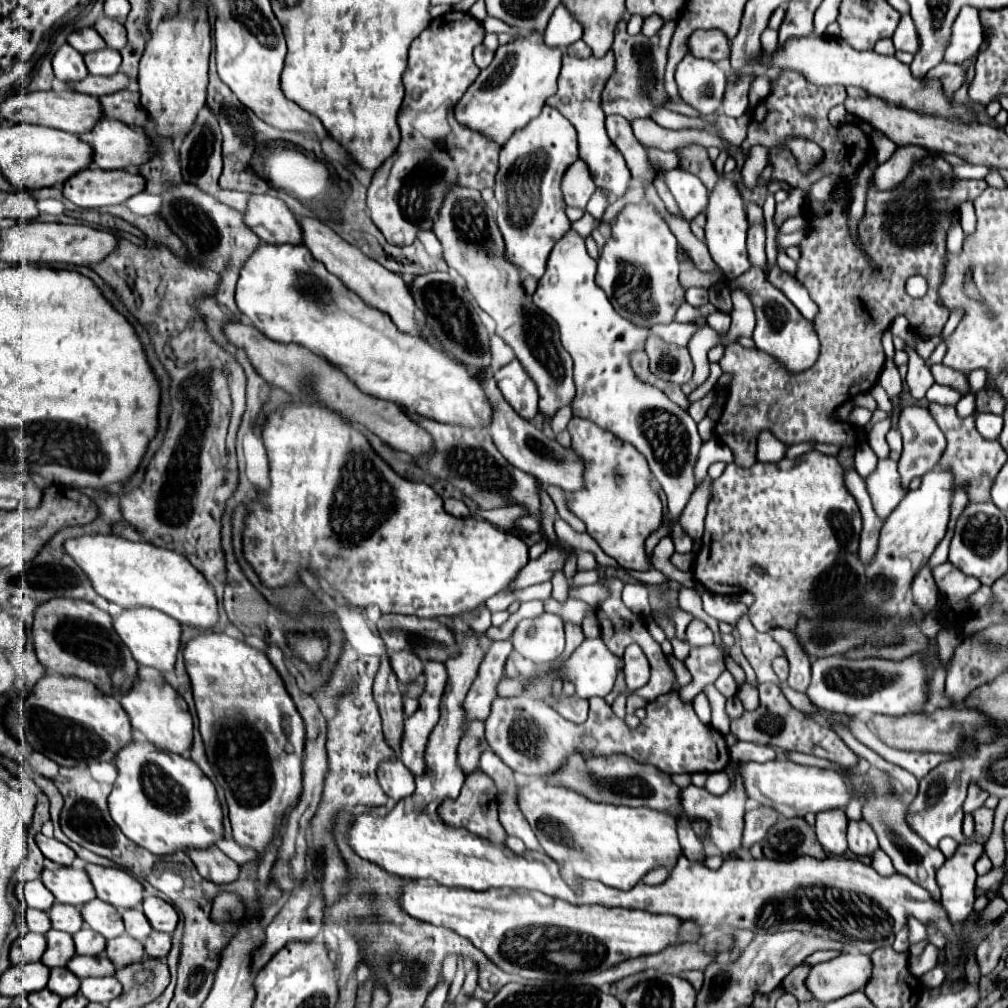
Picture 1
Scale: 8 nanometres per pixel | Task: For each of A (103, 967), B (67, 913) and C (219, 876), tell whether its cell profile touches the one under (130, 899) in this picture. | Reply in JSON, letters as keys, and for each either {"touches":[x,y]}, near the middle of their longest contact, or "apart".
{"A":"apart","B":"apart","C":"apart"}

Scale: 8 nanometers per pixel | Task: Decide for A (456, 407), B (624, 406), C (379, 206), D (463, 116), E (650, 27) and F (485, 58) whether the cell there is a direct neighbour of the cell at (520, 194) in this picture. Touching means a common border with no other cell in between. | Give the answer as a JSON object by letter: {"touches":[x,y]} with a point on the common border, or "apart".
{"A":"apart","B":{"touches":[550,252]},"C":{"touches":[497,167]},"D":{"touches":[524,125]},"E":"apart","F":"apart"}

